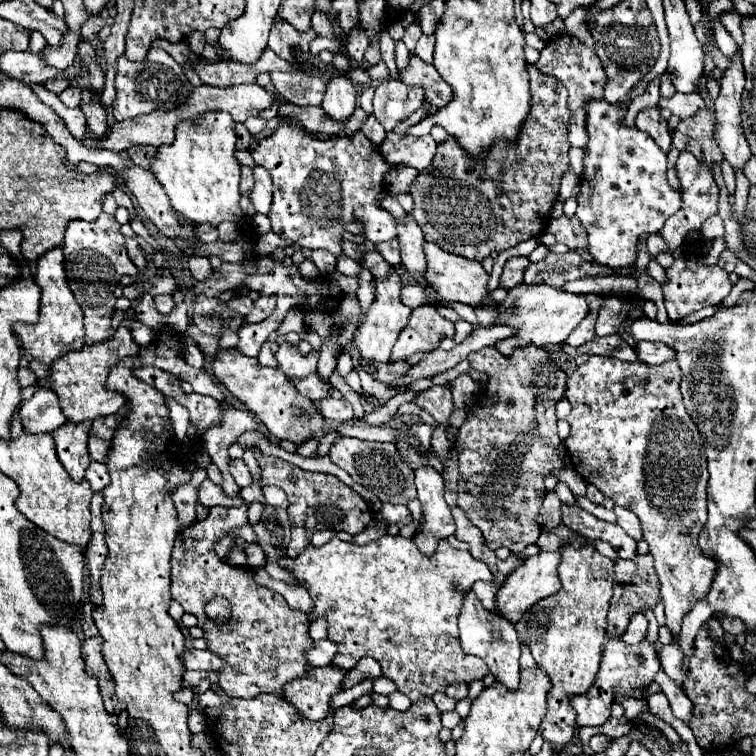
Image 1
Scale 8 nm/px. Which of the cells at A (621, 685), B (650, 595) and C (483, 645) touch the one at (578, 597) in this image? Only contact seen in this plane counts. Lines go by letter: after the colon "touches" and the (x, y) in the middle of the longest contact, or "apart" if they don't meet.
A: touches (591, 685)
B: touches (611, 599)
C: touches (517, 634)

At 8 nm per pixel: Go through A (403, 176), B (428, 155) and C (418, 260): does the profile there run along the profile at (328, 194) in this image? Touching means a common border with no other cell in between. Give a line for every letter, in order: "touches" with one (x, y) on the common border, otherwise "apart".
A: touches (385, 177)
B: touches (385, 157)
C: touches (396, 227)

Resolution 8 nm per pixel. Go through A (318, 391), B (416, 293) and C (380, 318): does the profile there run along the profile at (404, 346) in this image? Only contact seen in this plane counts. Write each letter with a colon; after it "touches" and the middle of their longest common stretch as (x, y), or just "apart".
A: apart
B: touches (421, 305)
C: touches (399, 335)

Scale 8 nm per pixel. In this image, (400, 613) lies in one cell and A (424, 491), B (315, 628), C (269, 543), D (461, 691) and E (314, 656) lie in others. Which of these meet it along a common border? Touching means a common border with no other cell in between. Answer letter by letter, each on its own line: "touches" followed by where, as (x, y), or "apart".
A: touches (424, 551)
B: touches (326, 624)
C: touches (288, 569)
D: touches (454, 683)
E: touches (337, 649)

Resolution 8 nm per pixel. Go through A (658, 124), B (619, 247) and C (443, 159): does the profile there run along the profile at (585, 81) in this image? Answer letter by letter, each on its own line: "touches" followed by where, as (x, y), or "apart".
A: apart
B: touches (586, 119)
C: touches (567, 98)

